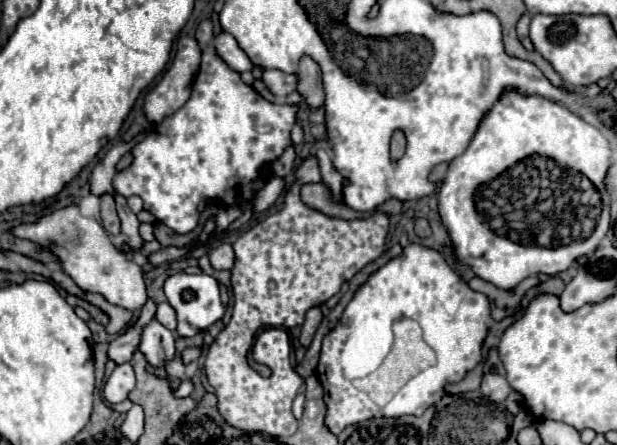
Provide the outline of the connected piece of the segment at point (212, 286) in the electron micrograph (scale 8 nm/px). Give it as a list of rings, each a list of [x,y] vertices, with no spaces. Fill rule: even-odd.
[[[175,273],[171,275],[167,281],[165,281],[165,295],[167,295],[167,301],[171,303],[171,307],[177,311],[177,333],[181,337],[193,337],[197,335],[199,331],[207,329],[209,325],[213,325],[215,321],[219,321],[225,313],[225,307],[221,303],[221,295],[219,295],[219,283],[211,277],[211,275],[187,275],[187,273]],[[185,291],[193,291],[193,299],[191,301],[185,301],[183,299],[183,293]]]

